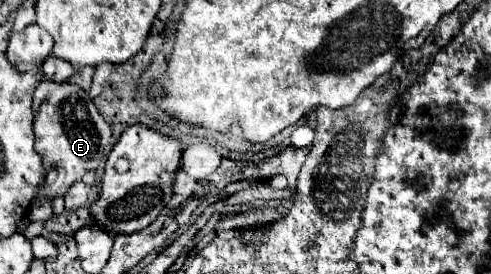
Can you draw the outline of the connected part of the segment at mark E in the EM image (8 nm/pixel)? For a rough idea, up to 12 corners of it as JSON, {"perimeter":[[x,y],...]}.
{"perimeter":[[43,79],[33,93],[45,179],[27,213],[95,171],[111,125],[87,91]]}

